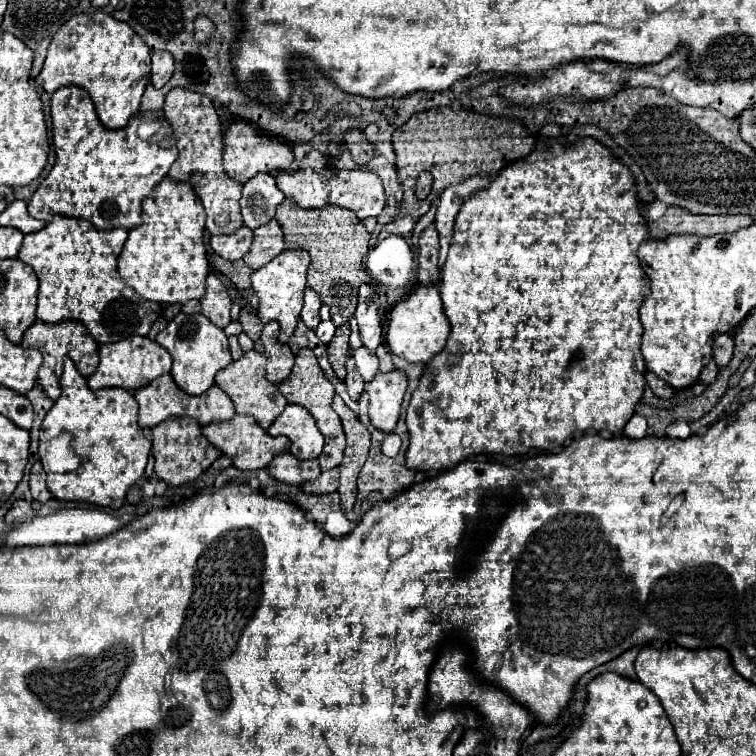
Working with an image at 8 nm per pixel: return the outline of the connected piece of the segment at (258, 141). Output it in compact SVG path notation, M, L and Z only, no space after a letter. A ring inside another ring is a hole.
M233 122L223 136L223 168L225 168L227 176L237 180L239 184L247 184L259 172L287 170L293 160L295 158L293 158L289 144L285 144L273 136L265 136L263 132L257 132L257 128L253 128L247 122Z

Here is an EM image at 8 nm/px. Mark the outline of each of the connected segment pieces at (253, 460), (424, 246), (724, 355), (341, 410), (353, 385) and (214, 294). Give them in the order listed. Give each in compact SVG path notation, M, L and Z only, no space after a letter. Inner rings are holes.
M235 414L231 420L225 420L225 422L213 422L205 426L203 434L211 444L215 444L215 448L221 450L223 456L229 456L233 460L235 468L243 472L267 468L277 454L289 450L289 440L285 436L273 438L265 430L261 430L261 426L251 416L241 416L241 414Z
M427 226L419 238L417 248L417 278L419 286L439 286L439 236L435 226Z
M729 334L717 336L717 340L713 344L713 358L715 358L717 366L725 368L725 364L729 364L731 356L733 356L733 338Z
M341 396L333 398L333 410L339 414L345 436L347 436L347 448L345 458L339 464L339 496L341 496L341 510L349 514L357 500L357 474L363 468L371 444L371 436L365 430L365 426L359 422L357 414L347 408L341 400Z
M351 362L351 364L349 364L349 368L347 368L345 384L347 384L347 392L349 392L351 400L359 400L359 396L361 396L361 392L363 392L363 384L365 384L365 382L361 380L359 372L353 368L353 362Z
M209 274L209 278L207 278L207 292L201 298L201 306L203 306L203 314L215 326L225 328L231 322L231 318L229 318L229 310L231 310L229 294L227 294L225 286L213 274Z

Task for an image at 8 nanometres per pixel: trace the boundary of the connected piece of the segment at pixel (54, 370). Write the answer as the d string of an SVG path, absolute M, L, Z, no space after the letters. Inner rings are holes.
M67 320L67 322L59 322L55 326L49 326L45 322L35 322L23 336L21 346L25 348L39 348L43 354L43 364L39 370L39 384L43 386L45 394L51 400L59 398L59 376L61 376L61 368L63 368L63 360L65 356L69 356L75 362L75 368L79 370L81 376L91 376L99 364L99 344L93 340L93 336L89 336L87 328L77 322L77 320Z

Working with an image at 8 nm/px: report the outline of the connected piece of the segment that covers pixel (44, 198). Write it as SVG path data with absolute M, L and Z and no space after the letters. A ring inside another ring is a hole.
M65 86L59 88L51 96L51 120L53 120L53 148L57 154L55 166L49 172L49 176L39 184L37 192L33 194L29 202L29 214L37 220L43 220L49 224L55 214L69 216L69 218L81 218L91 222L97 230L115 230L115 228L135 228L141 224L141 202L143 198L149 196L149 192L167 176L171 164L177 158L177 148L175 148L175 138L171 128L159 132L159 138L167 134L167 144L155 144L153 140L157 138L151 136L151 142L141 142L141 138L129 138L125 134L119 136L119 130L107 130L101 126L93 102L89 94L83 88L77 86Z

